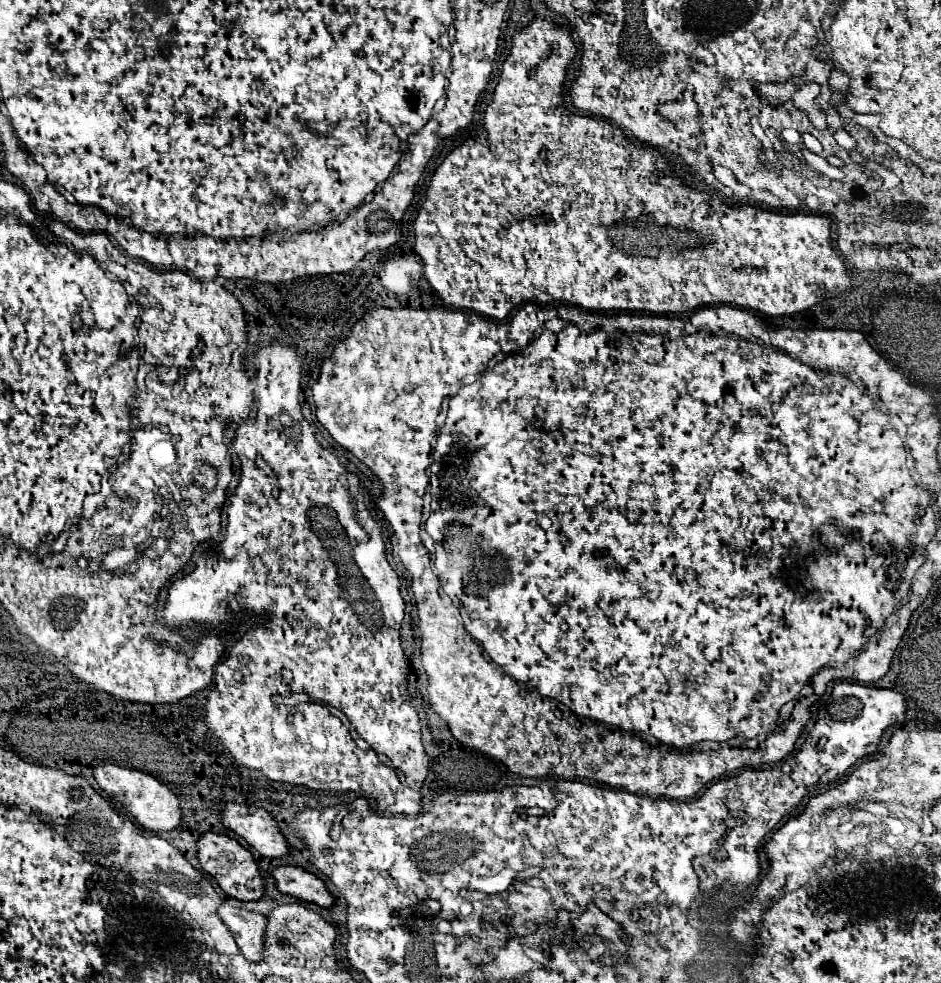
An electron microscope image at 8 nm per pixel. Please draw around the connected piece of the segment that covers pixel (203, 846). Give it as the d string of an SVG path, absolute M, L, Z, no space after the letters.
M204 833L198 839L198 861L202 869L212 875L226 895L238 901L258 901L264 895L264 879L254 861L254 855L236 839L218 833Z

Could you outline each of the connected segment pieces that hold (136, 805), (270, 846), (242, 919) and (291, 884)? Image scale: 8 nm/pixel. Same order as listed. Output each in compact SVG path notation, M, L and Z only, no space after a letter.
M106 763L106 765L94 769L94 777L96 777L98 785L110 797L118 797L124 803L124 807L130 811L130 815L134 817L134 821L140 827L144 827L148 831L154 831L154 833L172 831L174 827L180 827L182 811L180 811L178 797L166 785L162 785L158 779L154 779L152 775L148 775L144 771L126 769L126 767L118 767L118 765Z
M228 803L222 807L224 825L230 827L238 837L246 839L264 857L286 857L290 845L280 831L280 825L264 809L250 809L246 805Z
M222 905L218 909L220 919L228 925L232 937L236 939L240 951L250 961L262 961L264 959L264 931L268 925L268 919L262 913L246 911L230 905Z
M292 865L274 867L272 875L276 879L278 889L286 895L292 895L306 903L316 903L318 907L324 907L324 909L330 909L334 905L334 897L326 889L324 881L304 871L302 867L292 867Z

